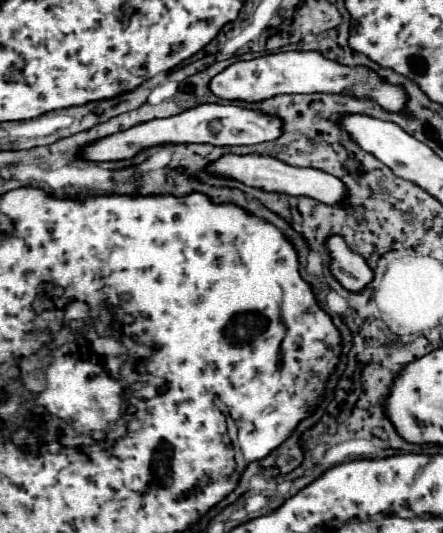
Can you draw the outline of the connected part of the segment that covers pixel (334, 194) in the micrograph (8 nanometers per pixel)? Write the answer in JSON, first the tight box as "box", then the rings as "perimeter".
{"box":[207,153,345,205],"perimeter":[[[227,153],[227,155],[219,157],[217,161],[209,163],[207,171],[217,175],[217,177],[235,179],[243,185],[257,187],[263,191],[285,193],[285,195],[305,195],[305,197],[313,197],[313,199],[327,203],[327,205],[339,205],[339,201],[345,197],[345,187],[337,177],[323,173],[319,169],[293,167],[293,165],[287,165],[287,163],[283,163],[275,157],[267,157],[267,155],[233,155],[233,153]]]}

